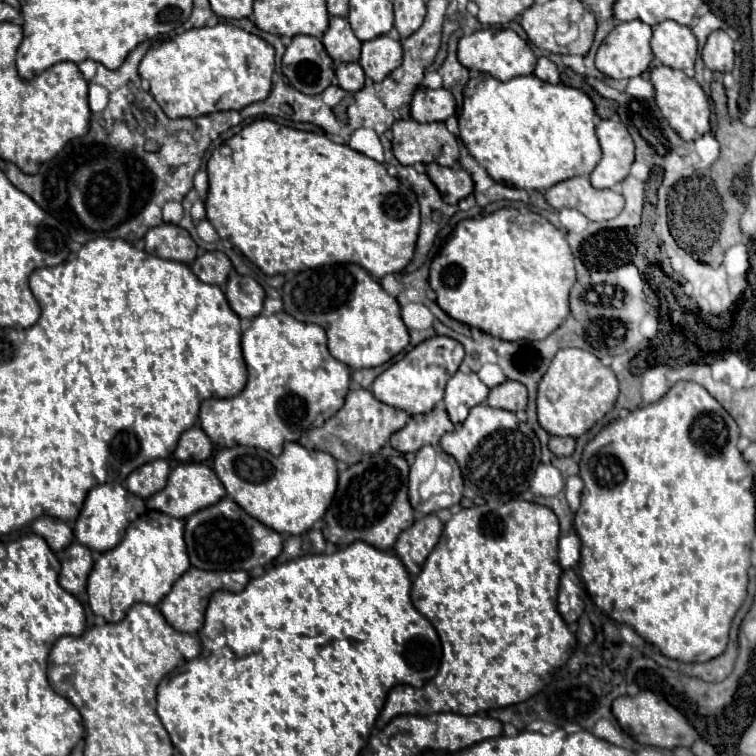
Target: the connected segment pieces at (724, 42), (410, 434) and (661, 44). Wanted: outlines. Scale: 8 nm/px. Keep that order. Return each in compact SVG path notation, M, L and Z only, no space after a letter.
M724 30L712 32L702 50L702 60L706 68L718 72L730 72L734 68L734 58L736 58L734 40Z
M440 402L432 412L412 416L410 422L390 438L390 442L392 448L396 448L402 454L408 454L418 452L424 444L438 446L440 438L452 430L454 426L444 410L444 404Z
M666 20L654 26L652 34L652 52L654 56L670 68L690 70L698 58L698 40L688 26L682 26L674 20Z

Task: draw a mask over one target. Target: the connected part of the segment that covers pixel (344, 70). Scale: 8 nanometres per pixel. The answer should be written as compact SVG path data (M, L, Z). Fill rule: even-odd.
M342 62L336 66L336 80L346 92L358 92L366 82L366 74L358 62Z

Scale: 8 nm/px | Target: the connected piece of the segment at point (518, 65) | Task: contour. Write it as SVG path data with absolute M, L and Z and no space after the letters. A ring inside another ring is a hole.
M484 28L470 36L462 36L458 42L458 60L472 72L490 74L496 80L510 80L516 76L532 74L536 68L536 56L526 40L522 40L514 30L492 30Z

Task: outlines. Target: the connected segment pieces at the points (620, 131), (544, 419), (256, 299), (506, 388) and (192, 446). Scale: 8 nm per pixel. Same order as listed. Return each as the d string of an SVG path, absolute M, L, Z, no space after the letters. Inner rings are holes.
M602 120L596 126L602 146L602 160L590 180L594 188L612 188L630 174L634 162L634 142L628 128L618 120Z
M564 348L550 362L548 372L538 384L538 422L552 436L580 438L616 404L618 380L594 354L580 348Z
M232 272L226 286L226 298L240 318L254 318L262 312L266 294L264 288L250 276L240 276Z
M506 380L504 384L490 390L488 404L492 408L502 408L502 410L510 410L510 412L526 410L528 394L526 394L524 384L514 382L514 380Z
M194 426L180 436L174 456L182 462L204 462L210 458L212 450L214 450L214 444L206 436L206 432L200 426Z

